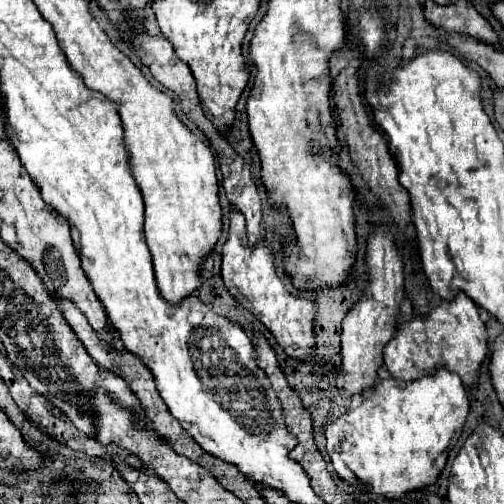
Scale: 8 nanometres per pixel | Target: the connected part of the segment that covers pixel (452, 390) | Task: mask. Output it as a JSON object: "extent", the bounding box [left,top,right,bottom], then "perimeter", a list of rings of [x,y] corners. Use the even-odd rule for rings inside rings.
{"extent":[326,370,468,500],"perimeter":[[[436,370],[420,380],[402,382],[396,378],[380,380],[360,408],[346,412],[326,428],[326,450],[336,474],[348,484],[364,484],[374,494],[388,500],[402,500],[406,494],[434,484],[448,460],[452,436],[462,430],[468,416],[468,396],[458,374]]]}

